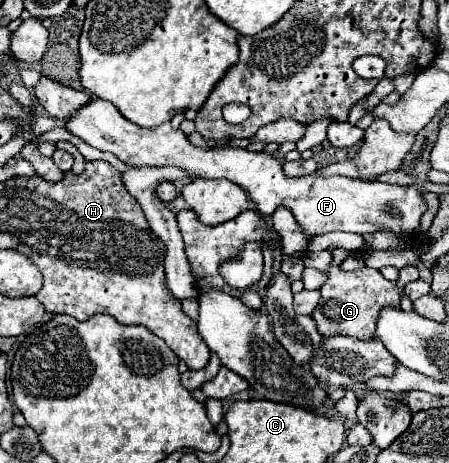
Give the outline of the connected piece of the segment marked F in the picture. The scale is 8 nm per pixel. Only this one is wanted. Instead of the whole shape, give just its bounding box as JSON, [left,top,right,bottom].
[65,99,427,237]

